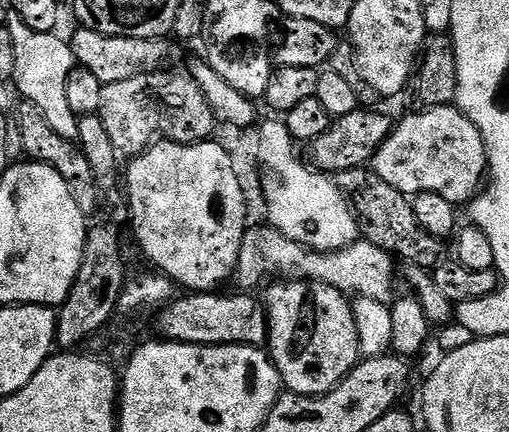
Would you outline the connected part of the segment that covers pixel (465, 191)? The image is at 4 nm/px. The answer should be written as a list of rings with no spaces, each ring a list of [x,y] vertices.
[[[457,105],[437,106],[431,110],[410,112],[393,123],[384,144],[370,159],[369,169],[401,194],[413,196],[436,192],[444,200],[455,204],[469,203],[479,193],[488,174],[484,140]]]

